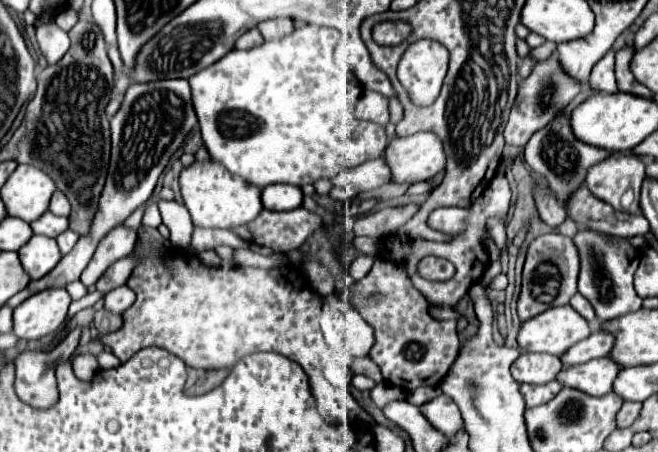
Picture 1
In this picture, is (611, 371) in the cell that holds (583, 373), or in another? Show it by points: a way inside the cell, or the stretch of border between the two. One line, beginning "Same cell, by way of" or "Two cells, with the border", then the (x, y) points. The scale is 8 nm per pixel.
Same cell, by way of (597, 369)

